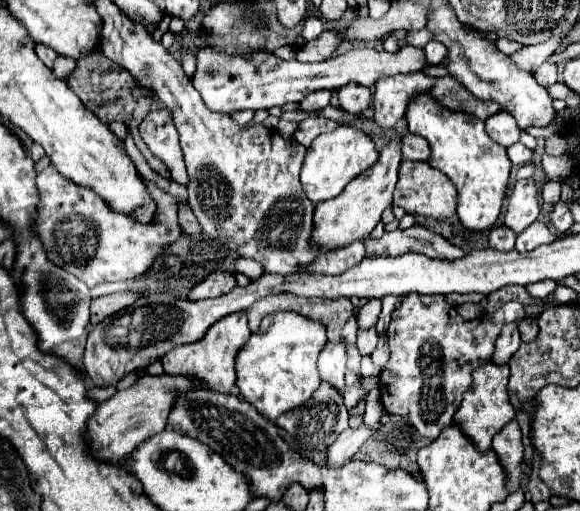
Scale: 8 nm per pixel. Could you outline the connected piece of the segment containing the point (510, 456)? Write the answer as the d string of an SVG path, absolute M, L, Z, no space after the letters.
M510 421L496 437L492 443L494 453L500 459L500 465L506 471L506 481L508 481L508 493L516 491L520 487L520 465L522 465L522 455L524 455L524 443L522 443L522 433L516 421Z

